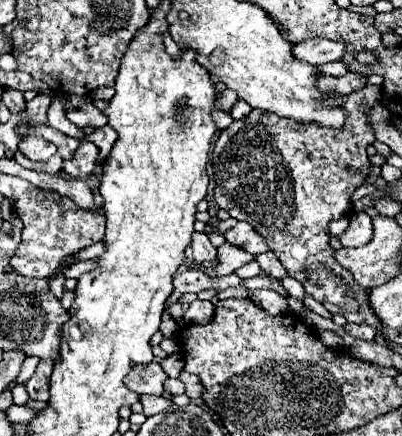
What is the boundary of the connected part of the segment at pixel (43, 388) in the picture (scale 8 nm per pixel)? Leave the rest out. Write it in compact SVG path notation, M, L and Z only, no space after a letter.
M42 359L34 375L26 383L26 391L34 401L48 401L48 375L52 373L52 359Z

